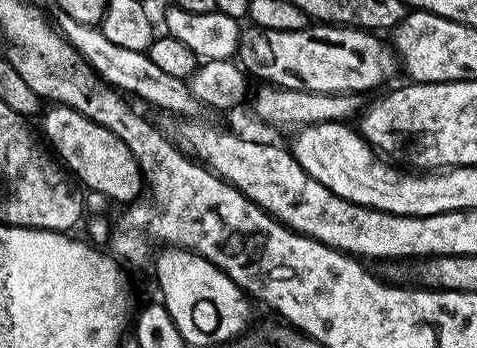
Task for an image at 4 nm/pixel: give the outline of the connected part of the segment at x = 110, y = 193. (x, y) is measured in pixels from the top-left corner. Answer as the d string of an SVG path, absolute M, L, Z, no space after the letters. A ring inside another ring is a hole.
M62 104L47 108L50 109L47 112L45 109L40 116L43 132L41 135L44 140L46 135L45 143L52 149L53 155L73 173L76 180L78 175L79 185L87 184L89 191L99 192L110 202L119 200L122 206L139 199L144 188L142 172L138 169L138 162L132 150L128 150L128 146L124 146L124 142L120 142L120 138L116 138L112 130L92 122L92 118L76 110L65 108Z

